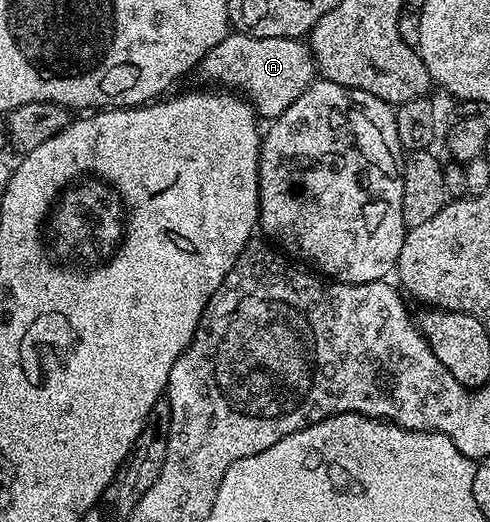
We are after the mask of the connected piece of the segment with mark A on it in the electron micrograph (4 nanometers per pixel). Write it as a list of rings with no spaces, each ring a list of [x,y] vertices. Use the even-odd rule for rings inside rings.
[[[231,31],[207,52],[201,69],[215,81],[240,85],[245,92],[251,93],[249,101],[258,116],[274,119],[312,84],[311,72],[314,74],[317,66],[310,48],[302,40],[294,37],[252,37],[249,33]]]

